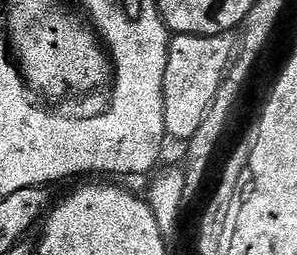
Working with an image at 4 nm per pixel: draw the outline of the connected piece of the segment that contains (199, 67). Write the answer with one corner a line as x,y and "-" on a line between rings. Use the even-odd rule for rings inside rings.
173,34
167,52
167,70
163,72
163,120
166,135
182,142
188,142
202,124
203,116
215,100
220,84
235,58
235,42
229,34
215,36
195,36
194,34

